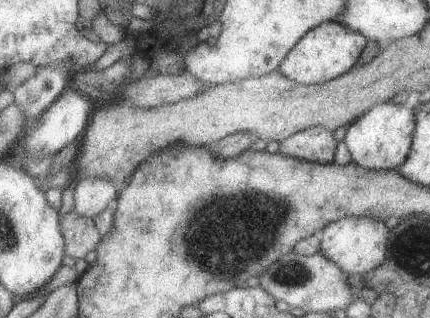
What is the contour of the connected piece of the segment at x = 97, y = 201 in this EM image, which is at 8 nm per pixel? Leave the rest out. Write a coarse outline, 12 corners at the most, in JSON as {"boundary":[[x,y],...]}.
{"boundary":[[81,179],[73,210],[94,218],[116,204],[120,186]]}

